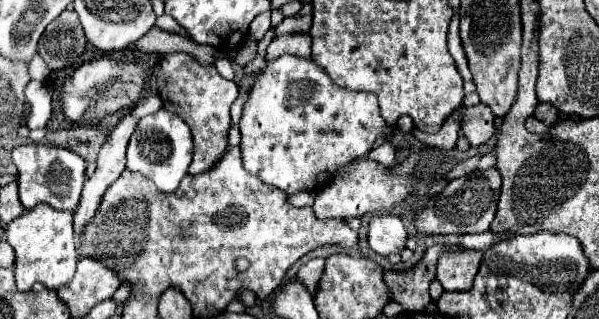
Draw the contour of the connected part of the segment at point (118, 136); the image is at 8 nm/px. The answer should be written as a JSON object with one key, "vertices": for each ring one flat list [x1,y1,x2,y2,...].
{"vertices":[[130,114,124,116,122,122,110,132,106,144,102,146,102,150,98,154,98,168,86,180,84,190,82,190,80,204,74,210,74,234,76,234,76,238,82,236,84,226,96,214,96,210,100,206,100,200,102,200,102,196,106,192,106,188,112,182,116,182,116,178,126,168,126,144,130,140,136,124,138,122]]}

